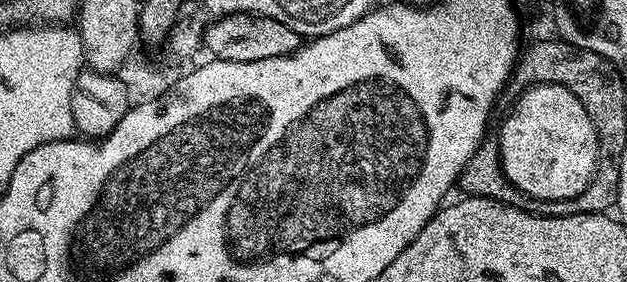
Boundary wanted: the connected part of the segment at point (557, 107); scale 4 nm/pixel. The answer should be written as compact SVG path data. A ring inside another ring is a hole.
M537 83L523 89L497 131L506 179L525 197L563 202L584 192L598 166L599 140L584 104L562 85Z

